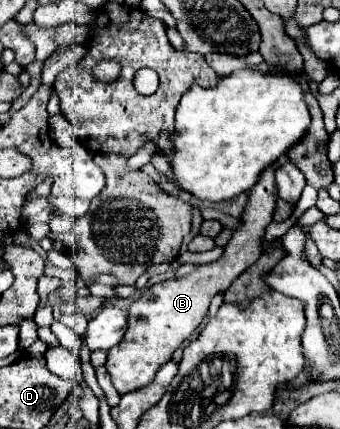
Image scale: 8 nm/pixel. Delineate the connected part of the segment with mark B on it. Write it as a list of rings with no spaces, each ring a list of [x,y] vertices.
[[[276,161],[260,173],[256,185],[248,195],[248,203],[240,215],[240,227],[232,231],[232,237],[226,243],[224,253],[218,261],[200,265],[184,277],[174,277],[174,279],[164,279],[154,283],[142,293],[140,299],[136,299],[130,305],[128,329],[124,333],[124,339],[108,351],[108,361],[106,361],[106,369],[120,395],[150,385],[150,381],[156,377],[156,371],[164,363],[168,363],[168,359],[172,359],[172,353],[200,327],[202,319],[208,313],[208,305],[212,297],[218,293],[224,293],[232,285],[232,281],[262,255],[264,231],[270,225],[276,209],[278,189],[276,189],[274,173],[280,169],[280,165],[282,161]]]

